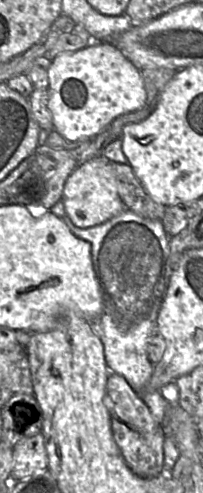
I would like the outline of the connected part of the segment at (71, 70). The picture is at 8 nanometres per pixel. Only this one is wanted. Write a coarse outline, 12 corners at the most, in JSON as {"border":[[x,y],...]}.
{"border":[[113,42],[57,55],[54,130],[93,139],[141,109],[141,71]]}

